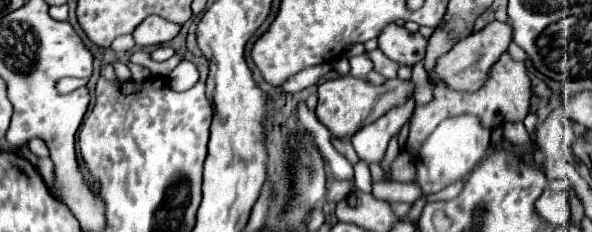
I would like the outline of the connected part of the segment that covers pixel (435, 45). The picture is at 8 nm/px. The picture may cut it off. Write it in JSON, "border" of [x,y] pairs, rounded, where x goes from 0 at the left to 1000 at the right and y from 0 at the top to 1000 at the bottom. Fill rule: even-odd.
{"border":[[[748,116],[738,125],[738,134],[728,151],[728,168],[725,168],[725,185],[721,185],[721,237],[718,237],[718,297],[721,297],[721,315],[725,315],[725,297],[735,280],[738,246],[745,246],[748,228],[755,228],[762,203],[765,203],[765,194],[762,194],[762,177],[755,168],[755,142],[748,134]]]}

